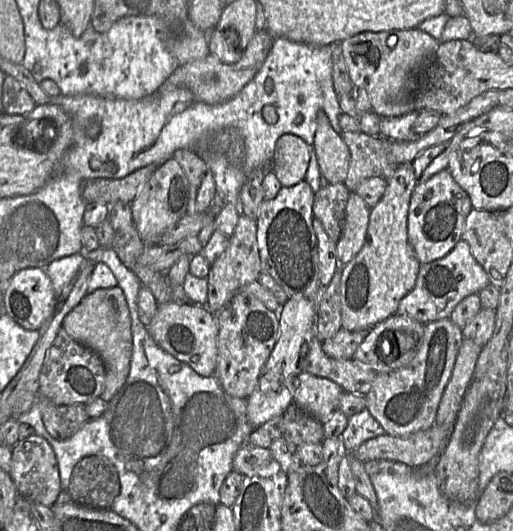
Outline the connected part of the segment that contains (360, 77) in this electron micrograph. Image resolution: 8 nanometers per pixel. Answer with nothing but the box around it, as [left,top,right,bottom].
[340,27,439,117]

